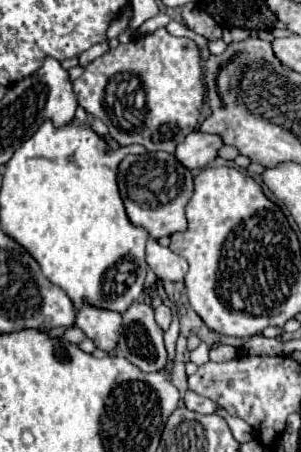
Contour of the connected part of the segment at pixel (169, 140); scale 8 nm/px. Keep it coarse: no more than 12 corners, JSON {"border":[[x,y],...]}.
{"border":[[168,30],[90,62],[78,104],[120,144],[174,154],[202,54]]}

